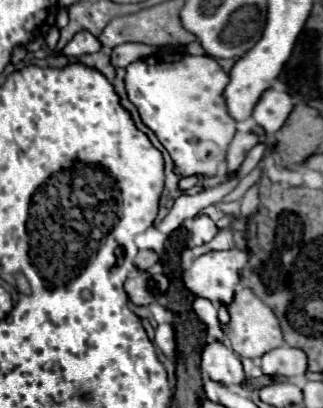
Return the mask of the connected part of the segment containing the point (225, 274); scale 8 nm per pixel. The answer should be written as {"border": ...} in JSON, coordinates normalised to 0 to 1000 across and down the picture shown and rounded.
{"border":[[[768,608],[638,618],[594,642],[588,662],[570,672],[570,696],[594,721],[625,725],[669,750],[706,755],[768,637]]]}

